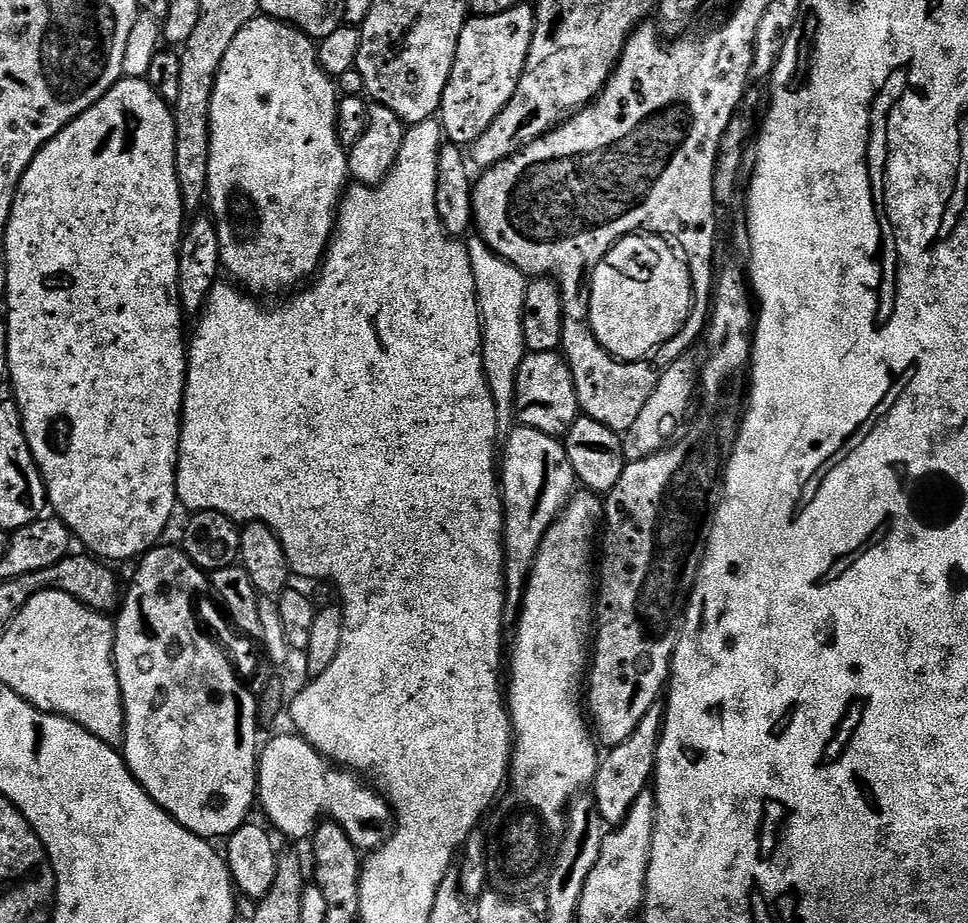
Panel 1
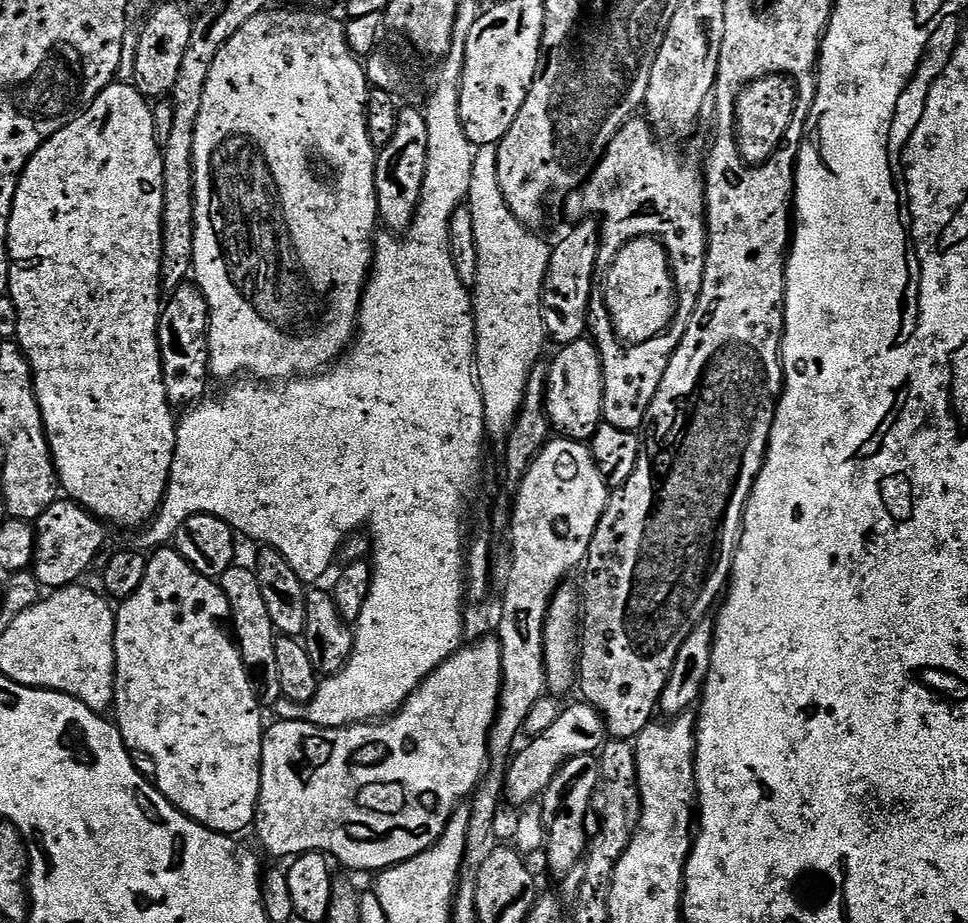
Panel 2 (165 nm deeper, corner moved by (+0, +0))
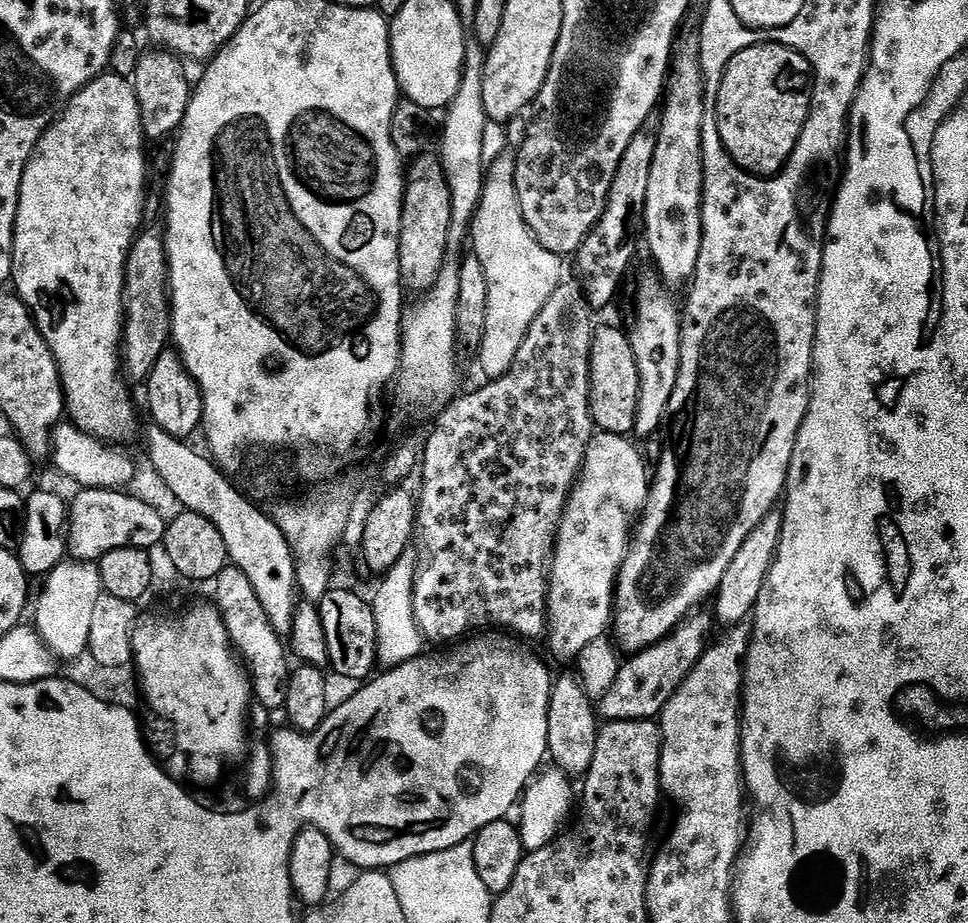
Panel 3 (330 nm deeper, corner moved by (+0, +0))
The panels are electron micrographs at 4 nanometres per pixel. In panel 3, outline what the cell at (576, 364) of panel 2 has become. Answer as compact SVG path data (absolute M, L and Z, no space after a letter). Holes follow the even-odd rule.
M604 324L592 334L592 345L588 354L588 406L592 412L592 423L599 431L628 436L636 426L636 410L640 383L638 366L634 362L628 332Z

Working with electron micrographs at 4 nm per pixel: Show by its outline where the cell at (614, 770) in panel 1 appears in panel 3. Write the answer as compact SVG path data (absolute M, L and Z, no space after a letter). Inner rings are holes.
M779 511L769 512L768 517L754 530L750 530L746 542L742 542L738 554L734 554L730 566L726 566L726 574L722 574L722 582L718 582L714 593L716 600L716 618L715 623L721 624L721 629L727 630L735 628L738 624L743 624L751 617L752 611L756 609L758 594L764 589L764 584L770 574L770 566L776 557L776 546L780 541L780 522L782 516Z

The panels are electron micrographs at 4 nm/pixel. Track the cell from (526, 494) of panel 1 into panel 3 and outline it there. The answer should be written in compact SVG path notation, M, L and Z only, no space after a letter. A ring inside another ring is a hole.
M597 431L584 451L578 479L564 503L550 552L550 575L546 580L546 639L556 660L575 661L590 642L601 639L607 628L609 631L613 621L616 575L630 543L634 517L643 511L650 487L650 468L640 461L640 454L630 441L628 436Z

